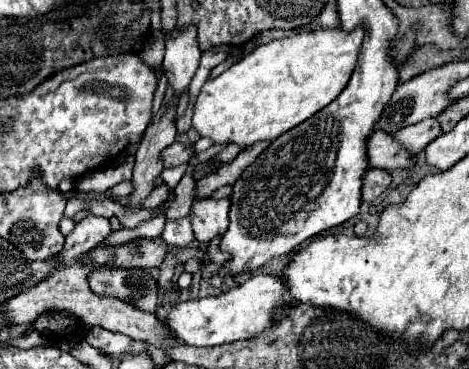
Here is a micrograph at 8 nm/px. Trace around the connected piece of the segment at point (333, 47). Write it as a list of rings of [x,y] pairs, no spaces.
[[[361,25],[355,27],[351,33],[339,27],[337,29],[319,27],[315,31],[301,31],[293,37],[277,39],[255,47],[249,55],[231,65],[217,79],[209,79],[203,85],[195,103],[193,127],[199,131],[201,137],[211,137],[215,143],[239,143],[241,147],[247,147],[261,139],[273,141],[275,137],[303,123],[305,119],[309,119],[311,115],[315,115],[317,111],[321,111],[333,99],[339,97],[339,93],[347,87],[351,73],[357,65],[363,37],[365,29]]]

